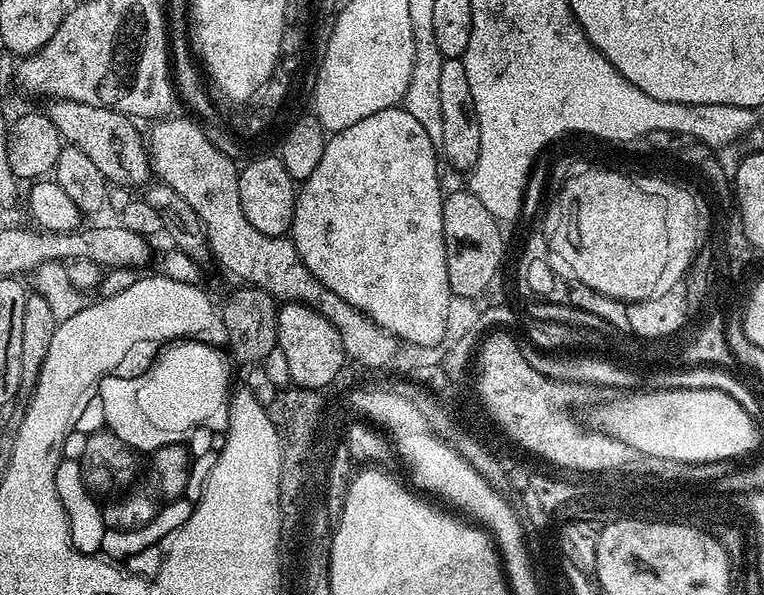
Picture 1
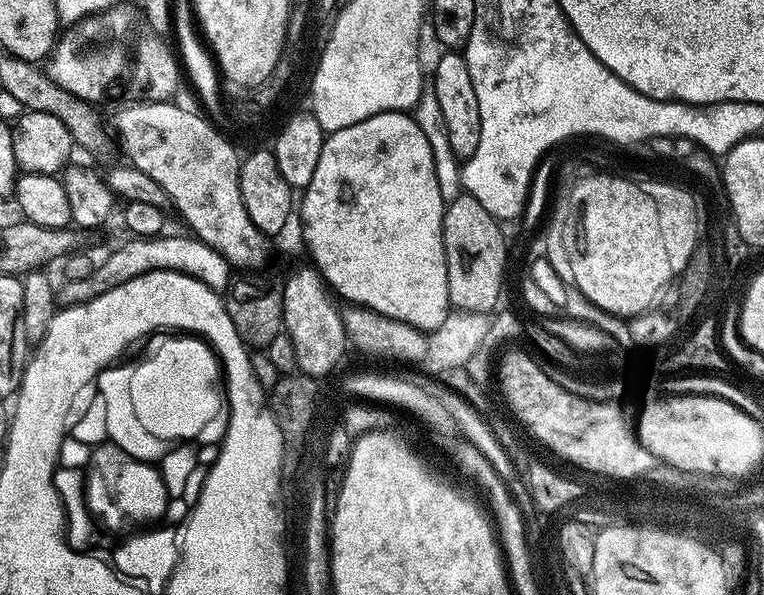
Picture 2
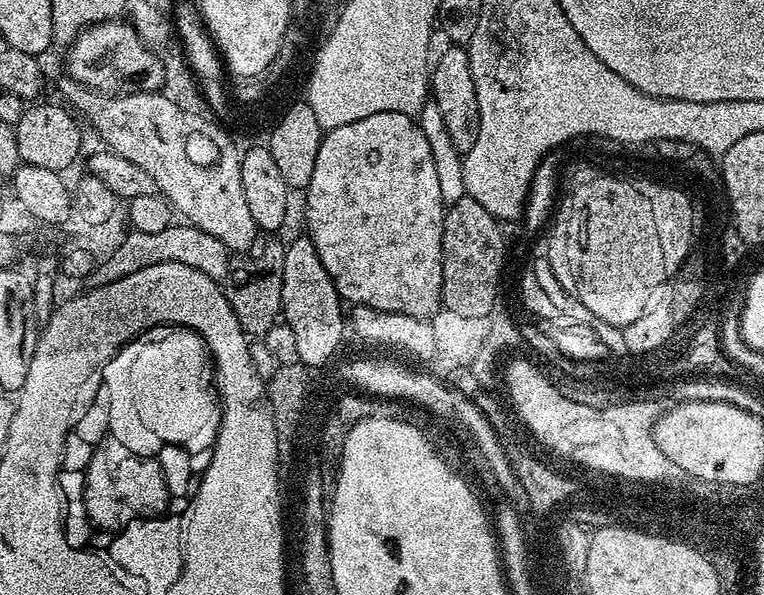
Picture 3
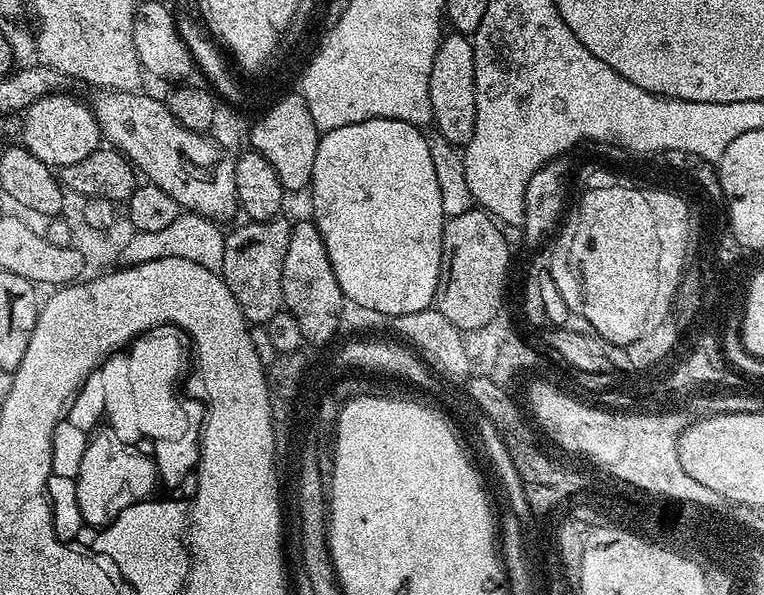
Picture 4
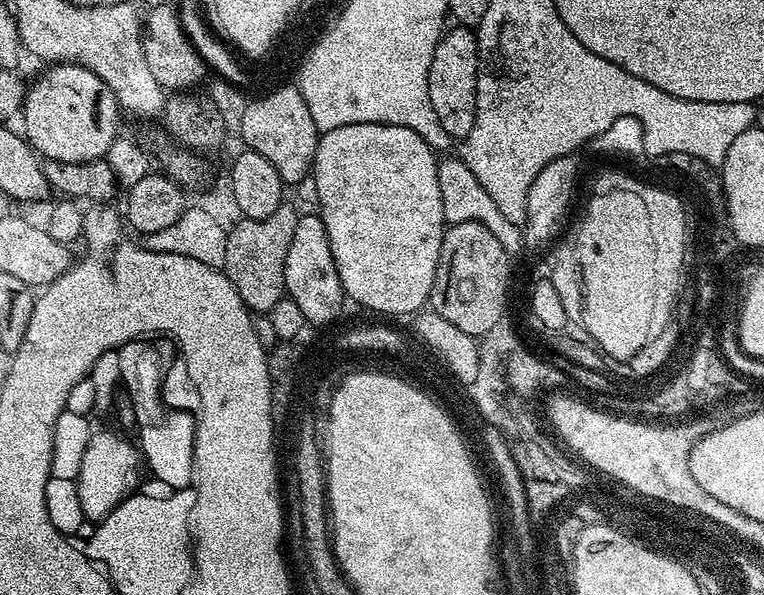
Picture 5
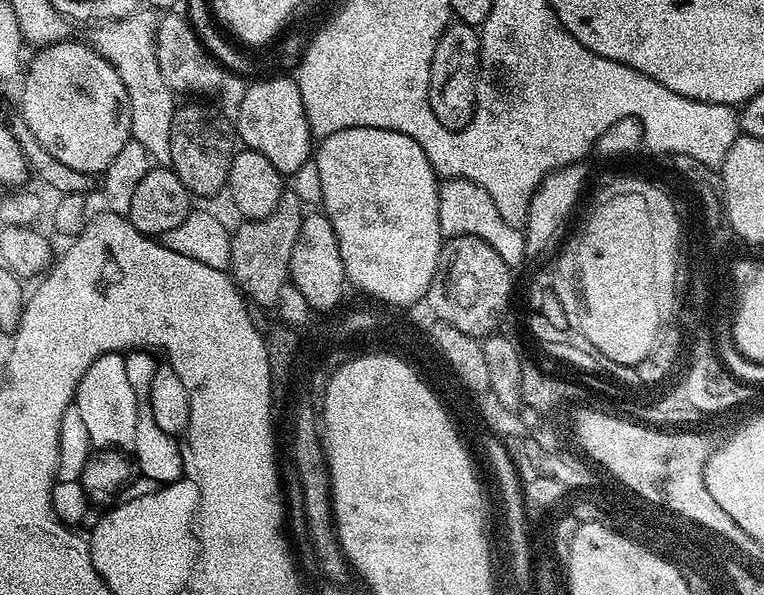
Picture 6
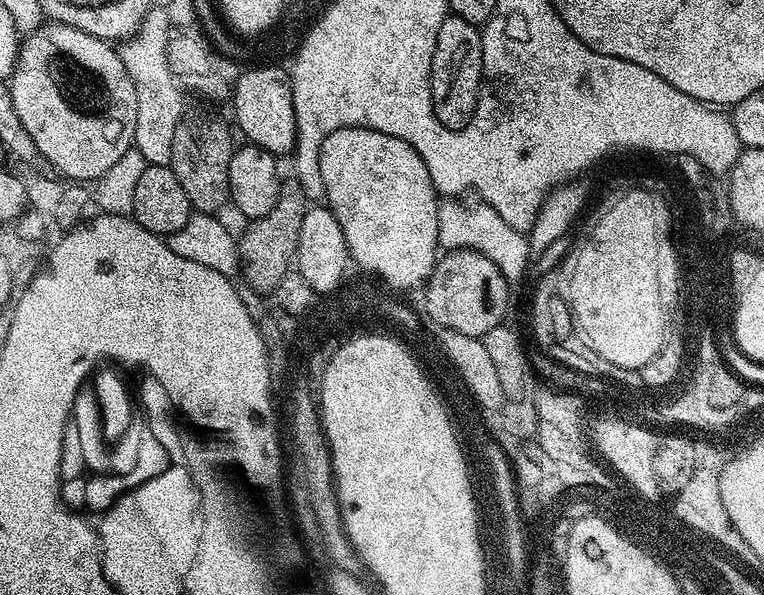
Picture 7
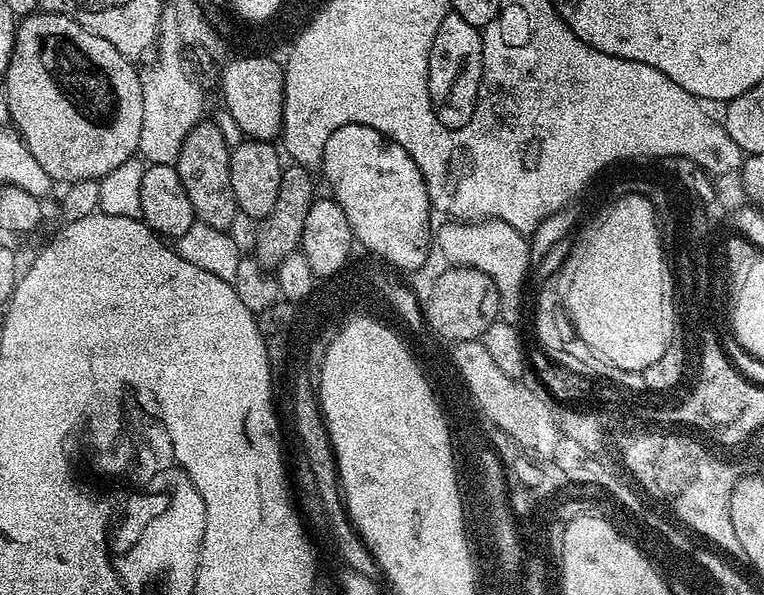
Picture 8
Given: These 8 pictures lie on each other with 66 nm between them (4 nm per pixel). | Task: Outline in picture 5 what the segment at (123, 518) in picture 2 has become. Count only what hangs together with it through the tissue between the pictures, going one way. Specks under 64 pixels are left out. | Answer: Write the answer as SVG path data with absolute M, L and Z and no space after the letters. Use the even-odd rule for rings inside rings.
M97 429L91 433L75 480L80 508L89 523L97 524L104 520L107 513L137 491L136 486L140 480L138 464L140 466L141 458L141 451L133 441L130 443L110 430Z

